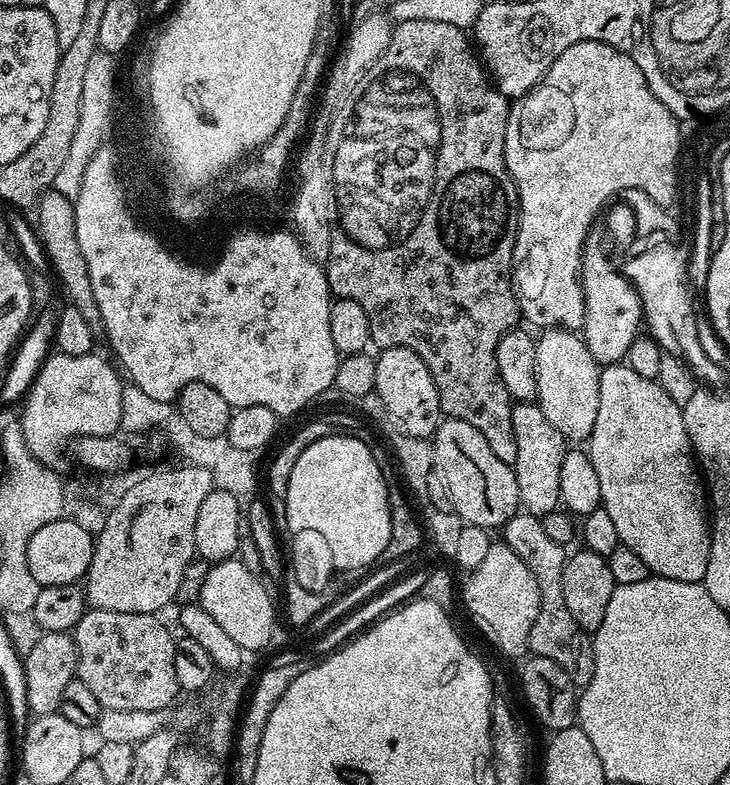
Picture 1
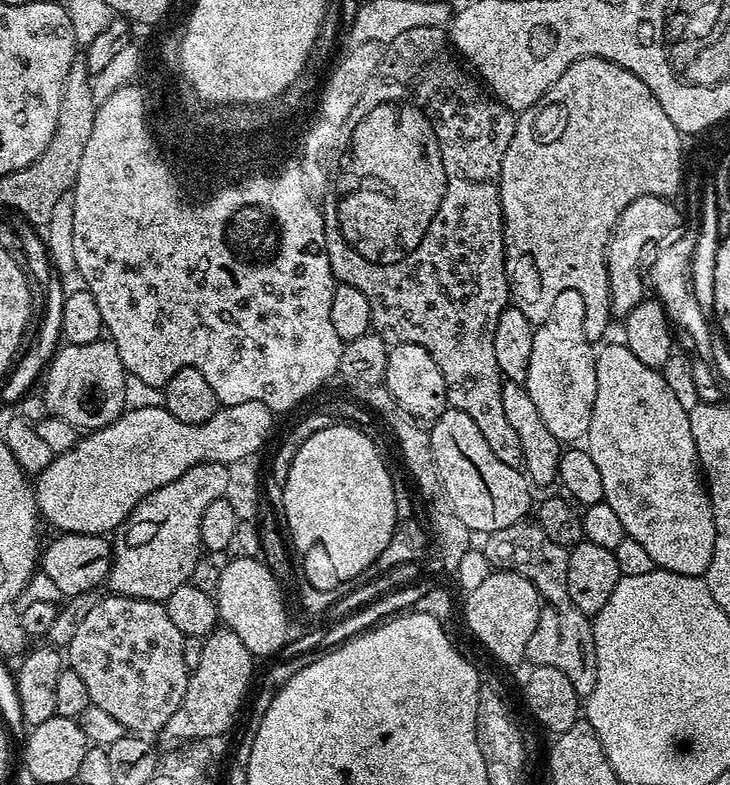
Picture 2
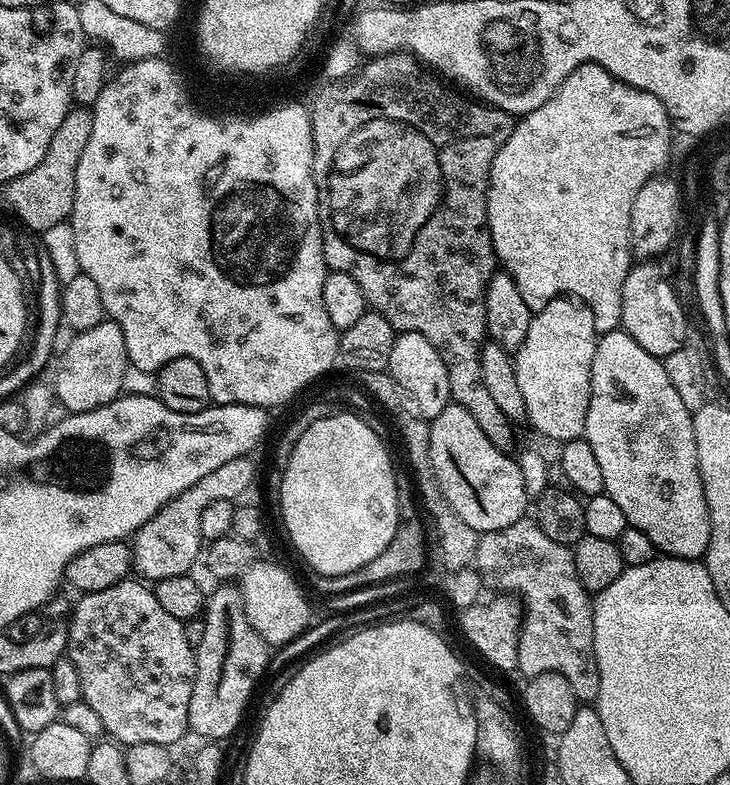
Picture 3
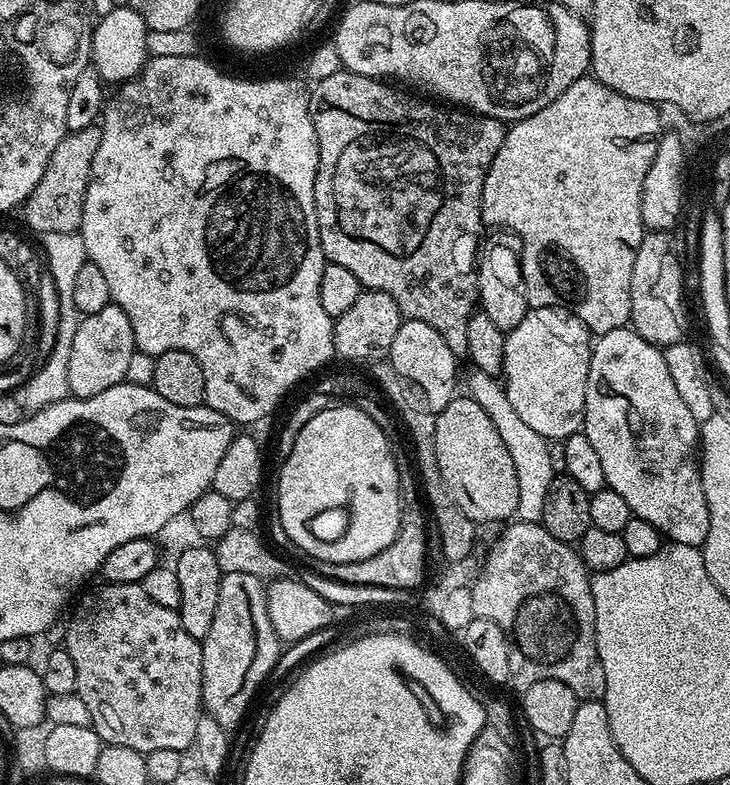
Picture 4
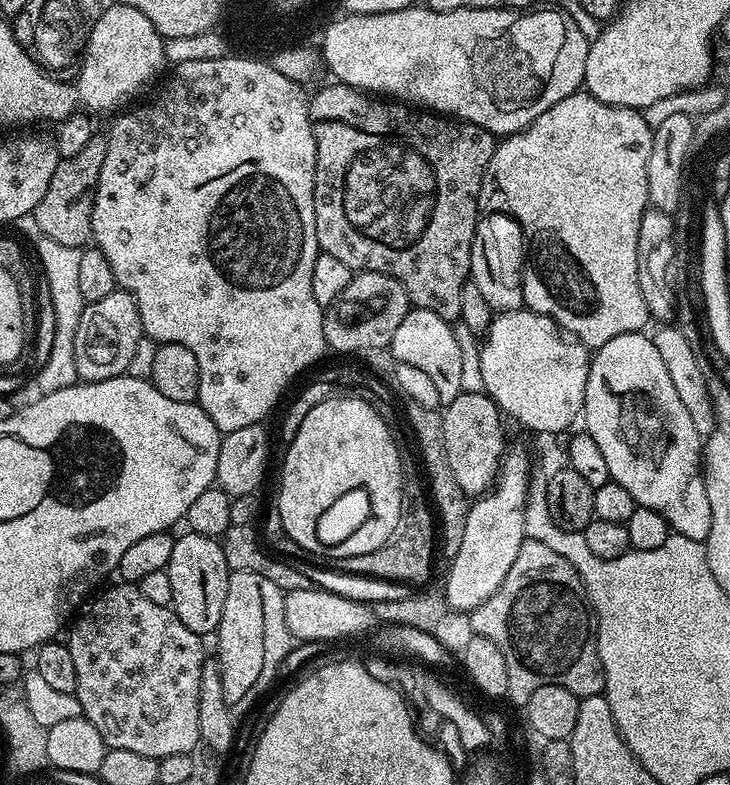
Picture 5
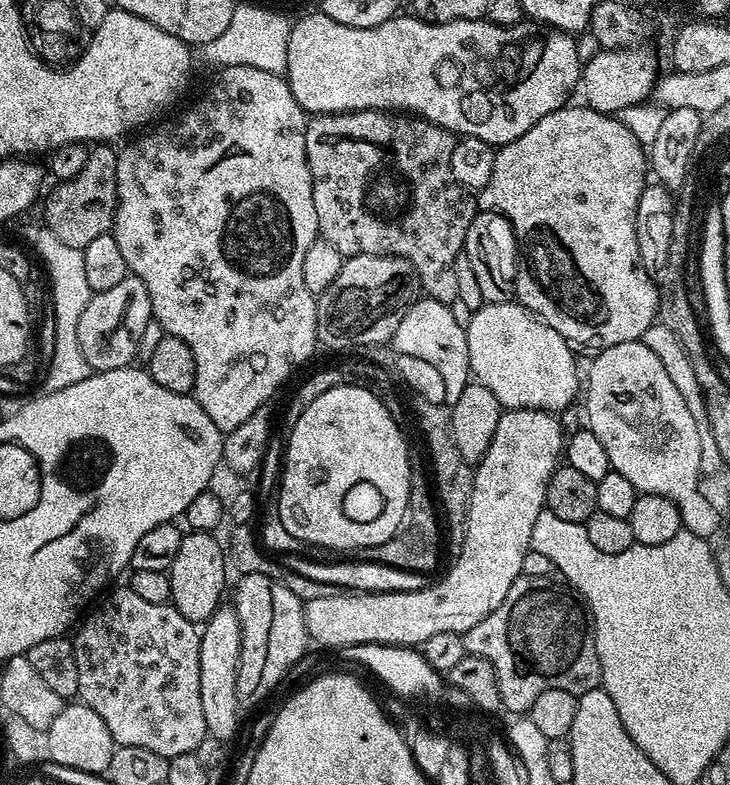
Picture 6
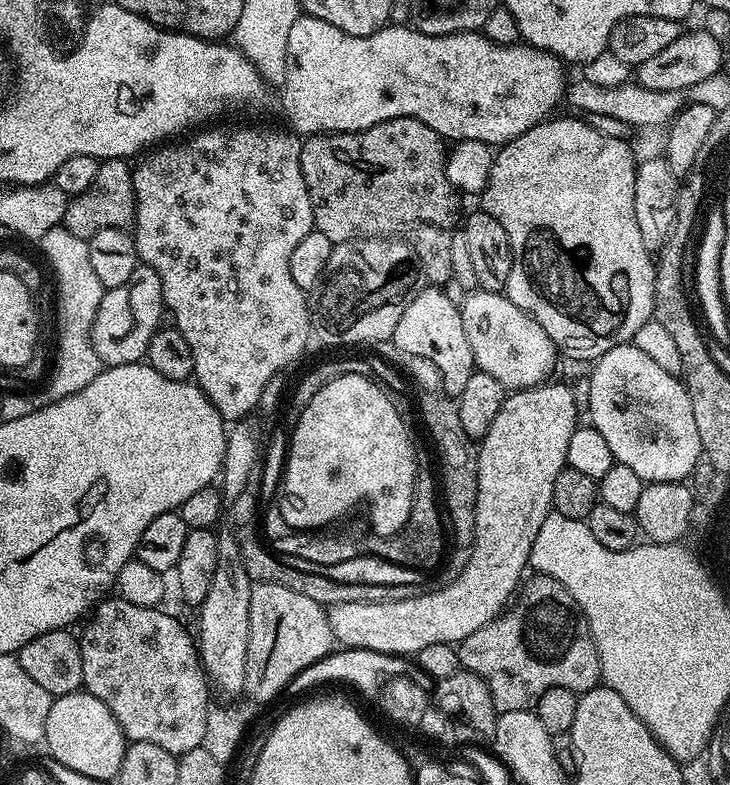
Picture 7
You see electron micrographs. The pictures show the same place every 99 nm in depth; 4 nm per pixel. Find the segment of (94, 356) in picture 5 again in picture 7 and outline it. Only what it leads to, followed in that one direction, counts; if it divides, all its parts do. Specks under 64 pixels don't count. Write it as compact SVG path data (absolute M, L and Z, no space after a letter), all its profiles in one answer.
M141 263L122 286L105 291L92 327L92 345L98 350L101 365L113 368L141 363L148 355L153 334L166 316L162 278L152 267Z

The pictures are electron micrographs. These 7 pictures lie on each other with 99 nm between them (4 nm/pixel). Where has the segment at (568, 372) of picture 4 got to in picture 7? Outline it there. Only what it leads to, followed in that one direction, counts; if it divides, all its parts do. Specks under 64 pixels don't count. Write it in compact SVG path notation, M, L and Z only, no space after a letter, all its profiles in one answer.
M469 291L460 305L460 313L476 368L498 378L506 390L533 388L551 377L548 375L556 368L558 353L554 342L550 342L550 334L546 334L530 314L514 306L504 292Z

